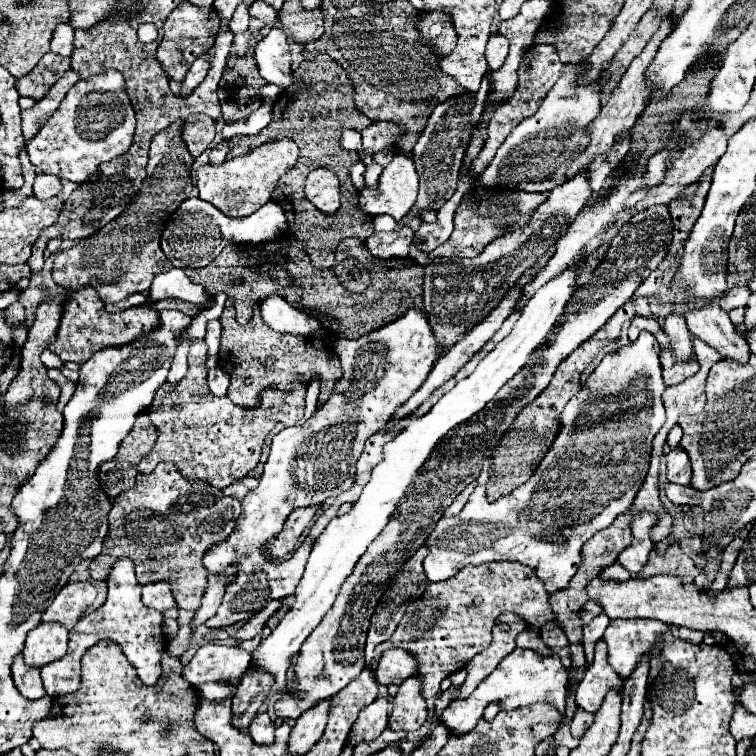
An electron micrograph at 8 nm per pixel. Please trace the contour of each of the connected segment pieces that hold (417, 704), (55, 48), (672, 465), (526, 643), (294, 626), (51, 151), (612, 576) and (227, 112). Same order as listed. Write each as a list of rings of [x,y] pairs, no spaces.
[[[411,676],[393,698],[393,714],[389,718],[391,730],[419,730],[427,720],[427,706],[421,696],[421,678]]]
[[[69,22],[59,24],[59,28],[55,28],[53,38],[51,38],[51,52],[61,54],[61,56],[71,56],[73,52],[73,28]]]
[[[673,448],[667,454],[667,480],[675,484],[689,484],[691,480],[691,462],[681,448]]]
[[[531,626],[517,636],[517,646],[529,648],[529,650],[535,650],[535,652],[543,652],[543,654],[551,654],[551,650],[549,650],[549,648],[545,646],[545,642],[541,640],[539,630],[535,630],[535,628],[531,628]]]
[[[593,238],[585,244],[583,252],[579,252],[579,260],[559,276],[555,276],[551,282],[547,282],[543,288],[539,288],[527,302],[527,306],[521,312],[521,318],[515,322],[511,334],[503,338],[493,352],[489,352],[475,372],[463,380],[457,382],[455,388],[451,388],[443,398],[429,410],[429,414],[417,418],[411,422],[407,430],[403,430],[399,436],[395,436],[385,446],[385,460],[373,468],[371,480],[367,482],[363,494],[353,504],[349,514],[337,516],[329,522],[329,526],[323,530],[323,534],[315,540],[313,550],[309,554],[309,560],[305,564],[303,578],[295,590],[295,604],[293,608],[283,616],[279,626],[259,642],[259,646],[251,654],[251,664],[257,670],[269,672],[277,678],[287,680],[287,668],[291,666],[293,656],[299,654],[301,644],[307,640],[307,636],[319,626],[331,604],[335,602],[339,588],[343,580],[353,572],[353,566],[363,556],[367,546],[379,536],[379,532],[389,522],[391,514],[395,512],[397,504],[403,500],[407,488],[411,486],[413,478],[419,474],[423,464],[427,462],[429,454],[433,452],[435,444],[457,424],[467,422],[471,416],[481,412],[487,402],[495,398],[495,394],[501,390],[503,384],[507,384],[529,360],[529,354],[539,348],[547,336],[551,334],[557,318],[565,312],[565,306],[569,304],[573,292],[577,290],[577,276],[579,276],[579,264],[585,262],[595,250],[603,244],[603,238]]]
[[[111,68],[89,80],[79,80],[61,100],[53,116],[25,146],[27,156],[43,174],[55,174],[37,178],[37,198],[45,200],[57,196],[61,192],[59,178],[81,184],[99,168],[99,164],[123,156],[133,142],[133,132],[135,112],[125,92],[125,78],[119,70]]]
[[[613,564],[609,566],[603,574],[603,580],[617,580],[617,582],[627,581],[631,578],[631,573],[628,570],[625,570],[621,564]]]
[[[257,32],[249,38],[249,48],[243,56],[229,56],[227,68],[219,82],[219,100],[223,106],[225,122],[235,122],[247,116],[255,104],[259,104],[259,88],[267,84],[255,64],[255,44],[263,40],[263,34]]]

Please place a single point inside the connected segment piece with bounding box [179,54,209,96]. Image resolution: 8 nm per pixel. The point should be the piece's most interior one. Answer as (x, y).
(198, 71)

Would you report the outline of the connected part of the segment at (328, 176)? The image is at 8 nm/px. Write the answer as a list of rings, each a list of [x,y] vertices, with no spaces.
[[[317,168],[305,180],[305,194],[323,214],[335,214],[341,206],[339,202],[339,178],[335,172]]]

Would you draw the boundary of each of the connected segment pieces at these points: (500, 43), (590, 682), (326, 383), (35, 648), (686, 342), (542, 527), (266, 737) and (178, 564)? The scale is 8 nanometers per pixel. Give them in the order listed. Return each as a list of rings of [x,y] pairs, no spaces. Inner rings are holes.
[[[497,34],[497,36],[489,38],[485,56],[487,56],[491,72],[495,72],[495,70],[499,70],[503,66],[503,60],[507,58],[507,52],[509,52],[509,40],[505,36]]]
[[[603,640],[595,646],[595,662],[587,668],[585,678],[575,690],[575,702],[579,708],[597,712],[607,696],[607,692],[623,690],[623,678],[607,662],[607,644]]]
[[[233,298],[227,300],[225,310],[219,318],[223,324],[221,334],[221,350],[219,350],[219,366],[231,376],[231,400],[243,408],[255,408],[261,402],[261,392],[267,388],[291,390],[295,384],[309,386],[313,378],[319,378],[321,392],[317,398],[317,408],[331,396],[333,386],[343,376],[339,356],[329,352],[327,348],[315,348],[311,336],[291,336],[271,332],[263,324],[259,316],[259,306],[253,308],[253,318],[241,326],[235,320],[235,304]]]
[[[41,622],[35,630],[29,632],[23,660],[29,668],[43,668],[49,662],[55,662],[67,652],[67,628],[61,624]]]
[[[673,306],[673,310],[665,316],[665,322],[663,322],[665,330],[667,330],[667,336],[671,340],[671,348],[673,352],[679,356],[679,360],[687,360],[693,352],[691,348],[691,332],[685,324],[685,316],[681,312],[679,306]]]
[[[643,332],[633,344],[607,354],[599,368],[585,382],[583,390],[579,392],[581,396],[573,396],[567,402],[561,416],[563,426],[547,456],[539,464],[535,476],[531,476],[523,486],[515,488],[511,494],[499,498],[497,502],[489,502],[485,498],[485,486],[477,486],[459,516],[443,516],[437,522],[435,530],[425,542],[429,548],[425,558],[425,574],[429,582],[445,580],[467,564],[479,566],[495,560],[507,560],[533,568],[549,594],[567,588],[579,568],[581,546],[585,540],[589,540],[601,528],[607,528],[607,524],[611,524],[619,514],[631,512],[633,500],[649,470],[651,442],[665,422],[665,408],[661,402],[663,390],[665,384],[661,378],[659,344],[653,334]],[[587,384],[591,384],[591,390],[599,392],[599,396],[587,396]],[[611,396],[627,396],[627,408],[623,408],[621,416],[615,416],[615,422],[609,422],[603,404],[595,404],[595,424],[575,424],[575,420],[583,416],[583,404],[587,404],[587,400],[611,400]],[[627,488],[633,488],[633,494],[627,494]]]
[[[267,712],[257,714],[249,726],[249,734],[255,744],[273,744],[273,740],[275,740],[273,730],[275,730],[275,726],[273,726]]]
[[[163,462],[151,474],[137,474],[135,486],[121,492],[109,514],[109,538],[103,546],[103,552],[93,558],[89,566],[89,574],[93,580],[107,580],[111,574],[111,564],[119,556],[127,556],[133,560],[139,584],[151,584],[157,580],[167,580],[173,584],[175,600],[183,610],[197,610],[199,600],[203,596],[203,588],[207,588],[207,570],[203,568],[203,556],[213,546],[227,540],[233,532],[237,518],[241,516],[241,502],[225,496],[219,488],[211,484],[203,484],[203,480],[189,482],[175,464]]]

